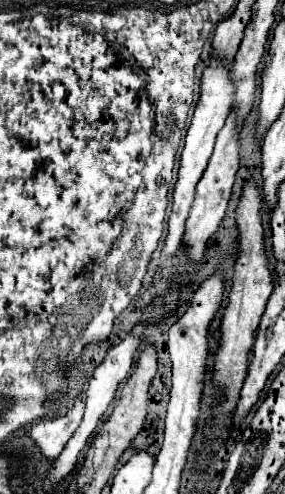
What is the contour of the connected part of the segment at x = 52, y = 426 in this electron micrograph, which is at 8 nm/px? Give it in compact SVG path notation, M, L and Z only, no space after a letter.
M84 391L80 393L78 401L70 405L64 413L52 417L50 421L40 421L32 425L30 437L44 455L46 461L52 461L60 455L64 445L68 443L68 437L76 431L76 425L80 425L80 417L84 415Z

